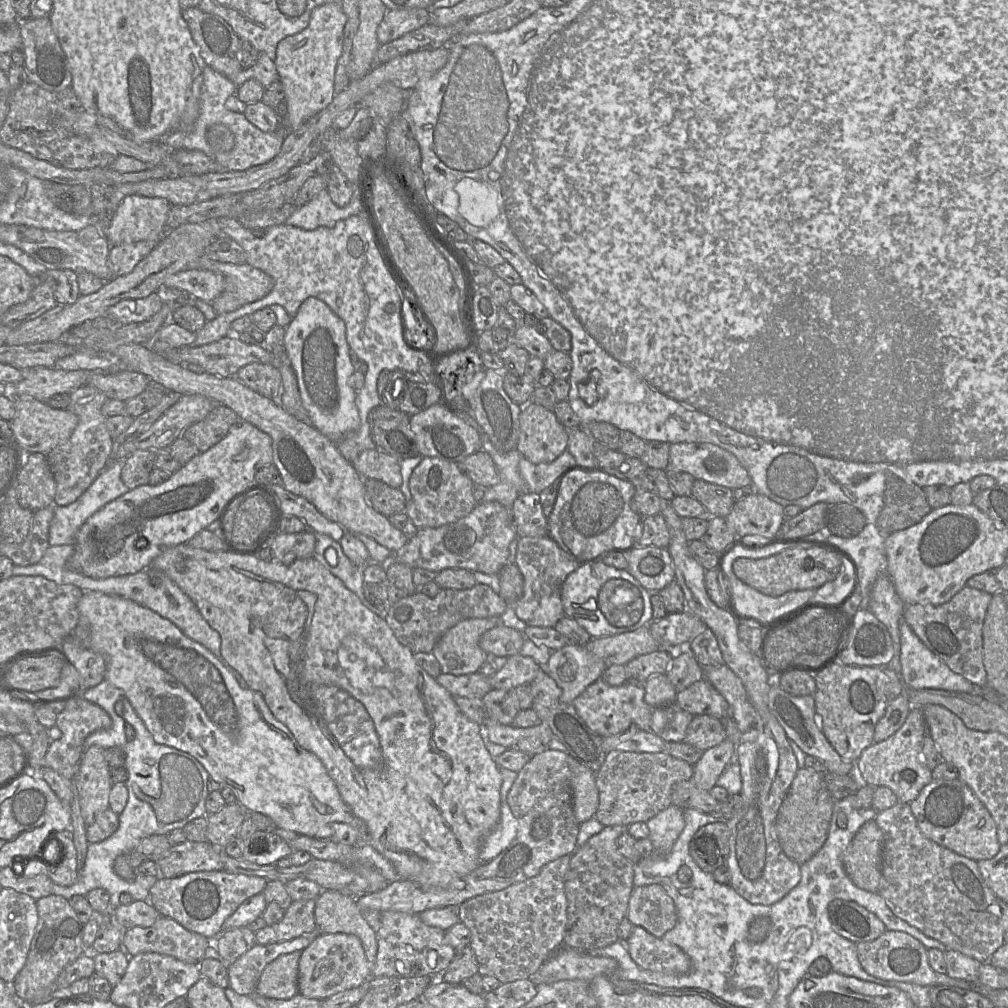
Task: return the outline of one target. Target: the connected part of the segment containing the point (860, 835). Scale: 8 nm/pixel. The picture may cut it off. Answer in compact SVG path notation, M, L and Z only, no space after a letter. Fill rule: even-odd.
M874 819L865 822L842 854L842 863L853 883L878 892L884 836Z

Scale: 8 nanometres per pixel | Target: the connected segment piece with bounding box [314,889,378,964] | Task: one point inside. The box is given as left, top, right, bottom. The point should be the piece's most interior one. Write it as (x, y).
(335, 912)

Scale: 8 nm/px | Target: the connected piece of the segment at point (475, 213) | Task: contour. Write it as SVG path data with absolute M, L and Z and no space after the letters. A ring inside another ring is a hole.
M470 179L470 184L459 182L456 190L459 195L459 214L474 226L489 226L505 208L504 185L501 189Z

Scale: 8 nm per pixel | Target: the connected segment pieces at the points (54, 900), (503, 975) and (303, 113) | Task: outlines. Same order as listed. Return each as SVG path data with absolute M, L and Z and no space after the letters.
M49 895L36 900L38 923L26 963L12 983L12 992L24 1006L52 999L56 980L62 970L86 952L83 945L83 926L70 901L60 895Z
M571 855L562 856L545 865L540 873L504 890L484 893L456 906L459 921L471 932L470 947L478 962L478 973L492 975L501 983L528 979L563 944L567 926L565 876Z
M341 4L316 7L308 26L282 39L276 48L275 66L284 87L284 111L279 112L287 132L298 129L304 121L326 108L335 96L334 79L338 59L343 51L344 26L347 17Z

